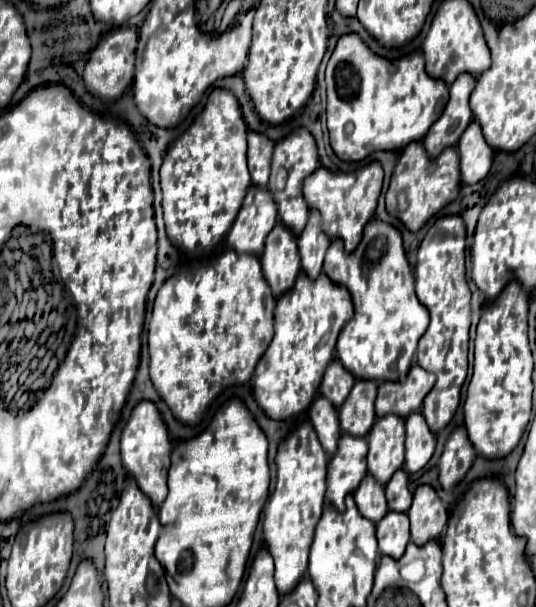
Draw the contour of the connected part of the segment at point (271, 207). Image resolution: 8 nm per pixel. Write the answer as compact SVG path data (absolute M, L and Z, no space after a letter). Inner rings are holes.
M250 186L244 204L226 236L226 242L238 254L262 254L264 240L278 220L278 206L268 188Z

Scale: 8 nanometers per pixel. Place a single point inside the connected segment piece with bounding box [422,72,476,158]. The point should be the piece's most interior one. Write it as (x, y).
(448, 128)

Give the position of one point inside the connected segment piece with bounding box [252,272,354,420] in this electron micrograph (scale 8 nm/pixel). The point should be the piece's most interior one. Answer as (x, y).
(307, 319)

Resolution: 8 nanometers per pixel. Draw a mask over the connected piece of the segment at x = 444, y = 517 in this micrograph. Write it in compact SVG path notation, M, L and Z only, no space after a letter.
M420 484L414 492L412 506L408 510L410 532L416 544L440 538L448 522L448 508L440 500L438 492L430 484Z

